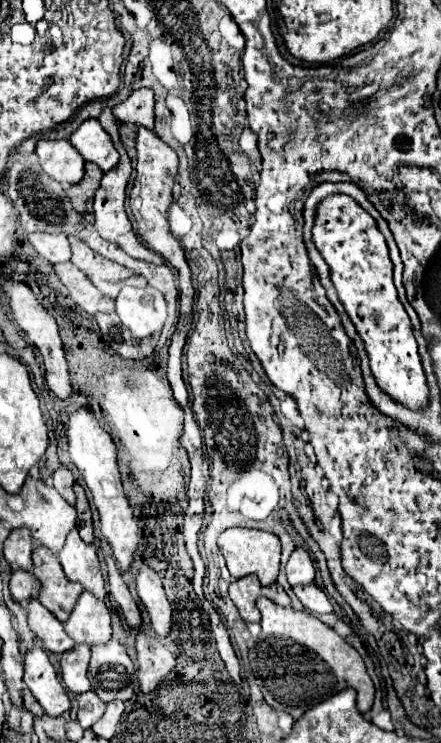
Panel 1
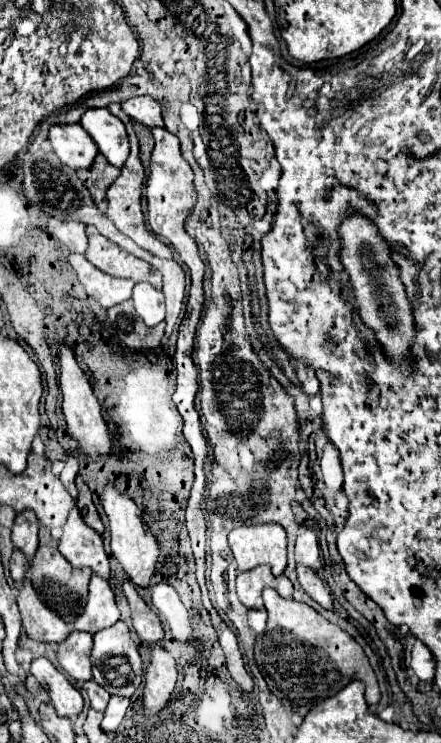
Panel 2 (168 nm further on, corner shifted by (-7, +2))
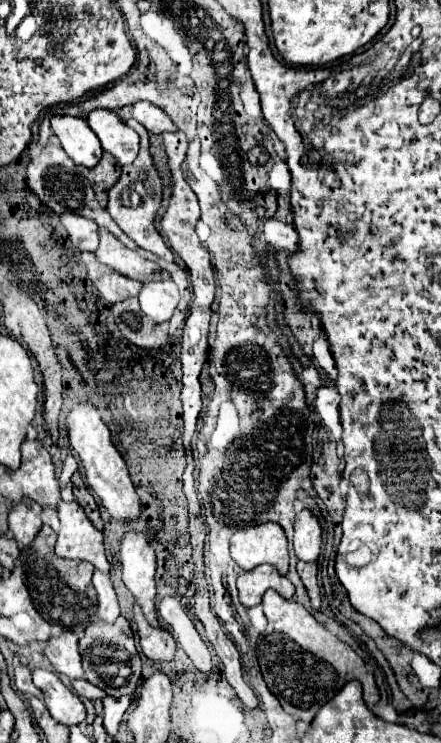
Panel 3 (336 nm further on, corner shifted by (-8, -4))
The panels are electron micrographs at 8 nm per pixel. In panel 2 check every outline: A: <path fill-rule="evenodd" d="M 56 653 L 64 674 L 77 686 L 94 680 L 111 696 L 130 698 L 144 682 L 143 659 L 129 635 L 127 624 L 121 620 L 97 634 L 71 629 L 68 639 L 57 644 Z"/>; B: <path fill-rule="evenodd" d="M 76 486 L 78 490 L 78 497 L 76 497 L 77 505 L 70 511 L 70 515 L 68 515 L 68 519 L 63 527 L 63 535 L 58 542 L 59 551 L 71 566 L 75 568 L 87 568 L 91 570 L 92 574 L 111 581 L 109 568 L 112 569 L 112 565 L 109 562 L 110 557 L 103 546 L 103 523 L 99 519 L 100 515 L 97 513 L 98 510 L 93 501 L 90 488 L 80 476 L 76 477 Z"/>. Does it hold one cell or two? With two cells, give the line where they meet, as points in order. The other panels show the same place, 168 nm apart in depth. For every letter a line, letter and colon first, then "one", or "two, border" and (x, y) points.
A: two, border (94, 634), (90, 650), (93, 679)
B: two, border (76, 505), (82, 520), (101, 535)

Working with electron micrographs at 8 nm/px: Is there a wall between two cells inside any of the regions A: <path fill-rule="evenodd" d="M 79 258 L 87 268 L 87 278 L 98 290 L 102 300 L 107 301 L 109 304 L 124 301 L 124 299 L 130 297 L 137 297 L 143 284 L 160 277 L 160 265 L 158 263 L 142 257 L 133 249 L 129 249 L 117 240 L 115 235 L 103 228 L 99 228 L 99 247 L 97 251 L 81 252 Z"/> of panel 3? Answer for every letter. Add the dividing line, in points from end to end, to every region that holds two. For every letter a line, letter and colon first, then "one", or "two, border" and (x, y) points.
A: two, border (95, 252), (95, 255), (106, 265), (110, 265), (124, 275), (140, 280), (143, 283)

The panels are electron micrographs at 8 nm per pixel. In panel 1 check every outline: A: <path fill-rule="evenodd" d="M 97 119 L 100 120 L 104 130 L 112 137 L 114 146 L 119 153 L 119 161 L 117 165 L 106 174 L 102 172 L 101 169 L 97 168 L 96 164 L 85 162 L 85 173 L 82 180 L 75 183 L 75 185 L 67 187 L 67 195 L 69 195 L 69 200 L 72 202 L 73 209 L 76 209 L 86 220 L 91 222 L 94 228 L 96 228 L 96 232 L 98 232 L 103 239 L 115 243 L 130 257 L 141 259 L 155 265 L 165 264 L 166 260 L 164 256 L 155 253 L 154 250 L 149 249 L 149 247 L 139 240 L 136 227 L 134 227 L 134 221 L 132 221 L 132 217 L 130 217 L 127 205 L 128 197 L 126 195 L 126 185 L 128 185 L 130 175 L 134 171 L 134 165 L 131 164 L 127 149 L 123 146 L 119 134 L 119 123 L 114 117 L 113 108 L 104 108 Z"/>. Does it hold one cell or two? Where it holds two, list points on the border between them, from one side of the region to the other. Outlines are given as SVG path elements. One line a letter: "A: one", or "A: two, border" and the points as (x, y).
A: two, border (105, 174), (93, 195), (92, 222)

